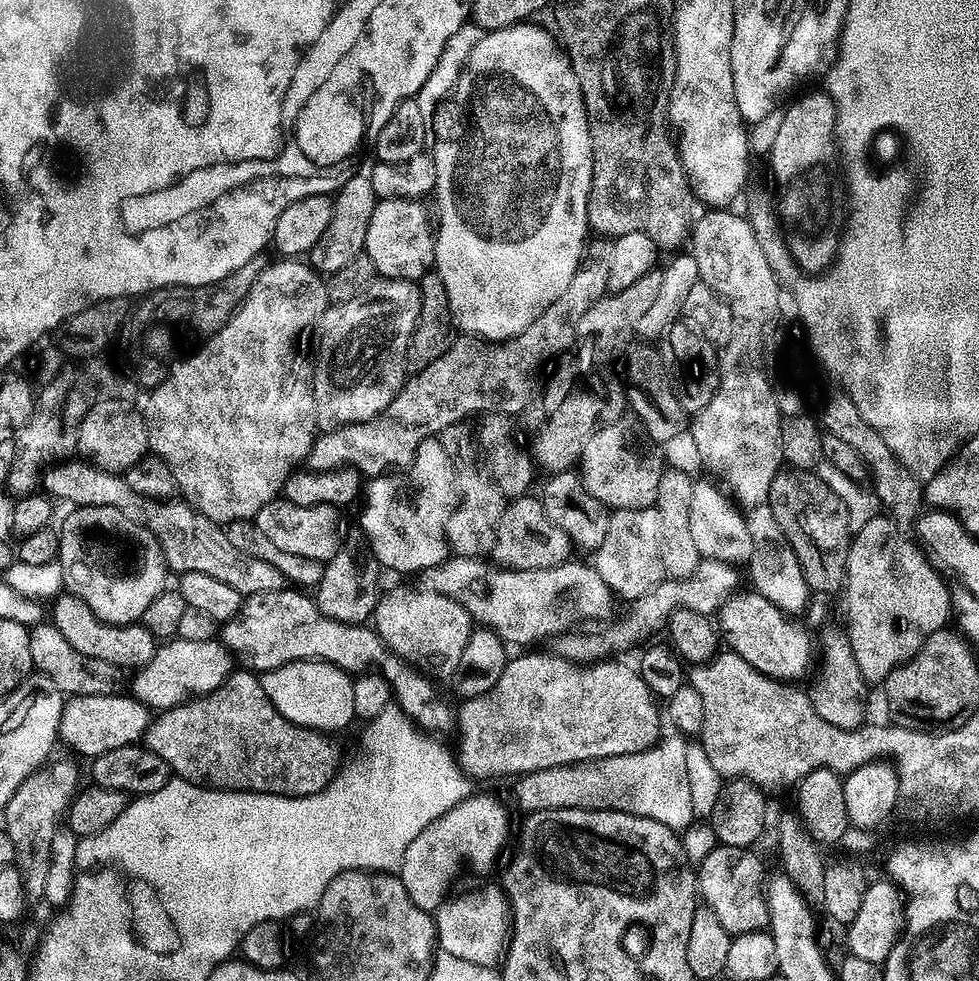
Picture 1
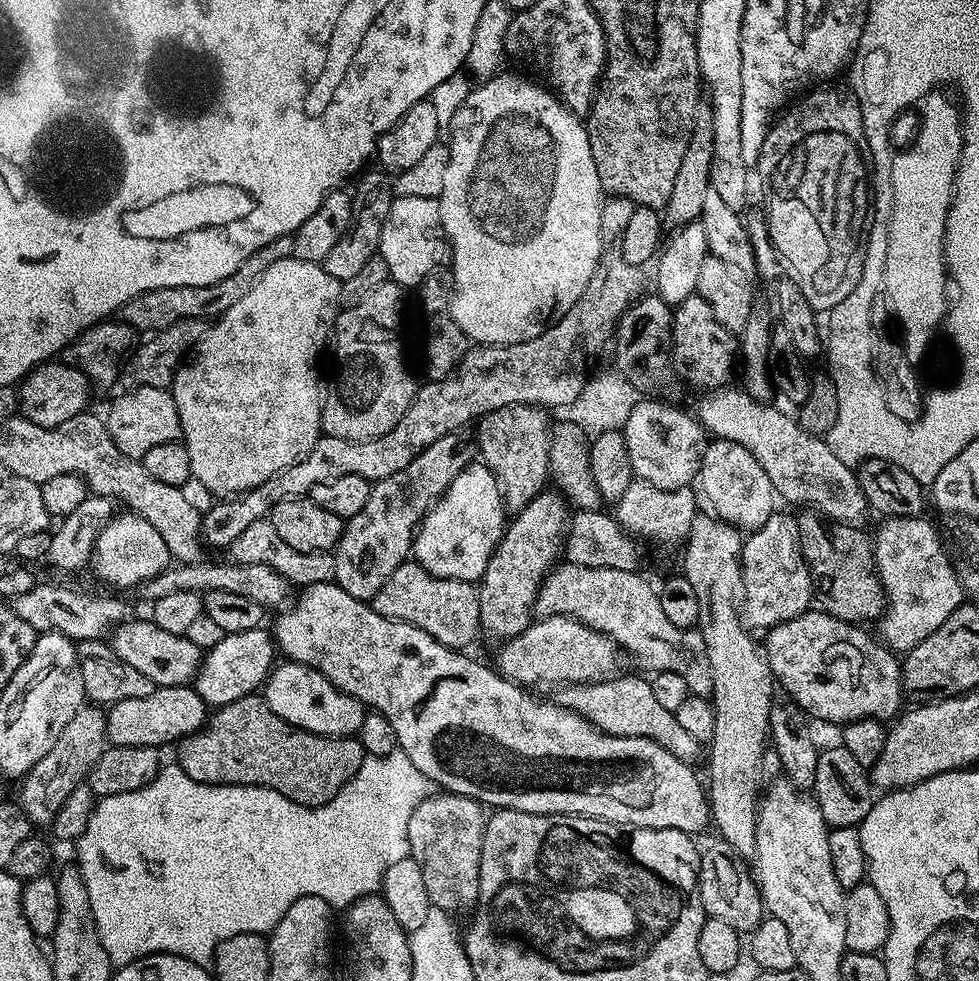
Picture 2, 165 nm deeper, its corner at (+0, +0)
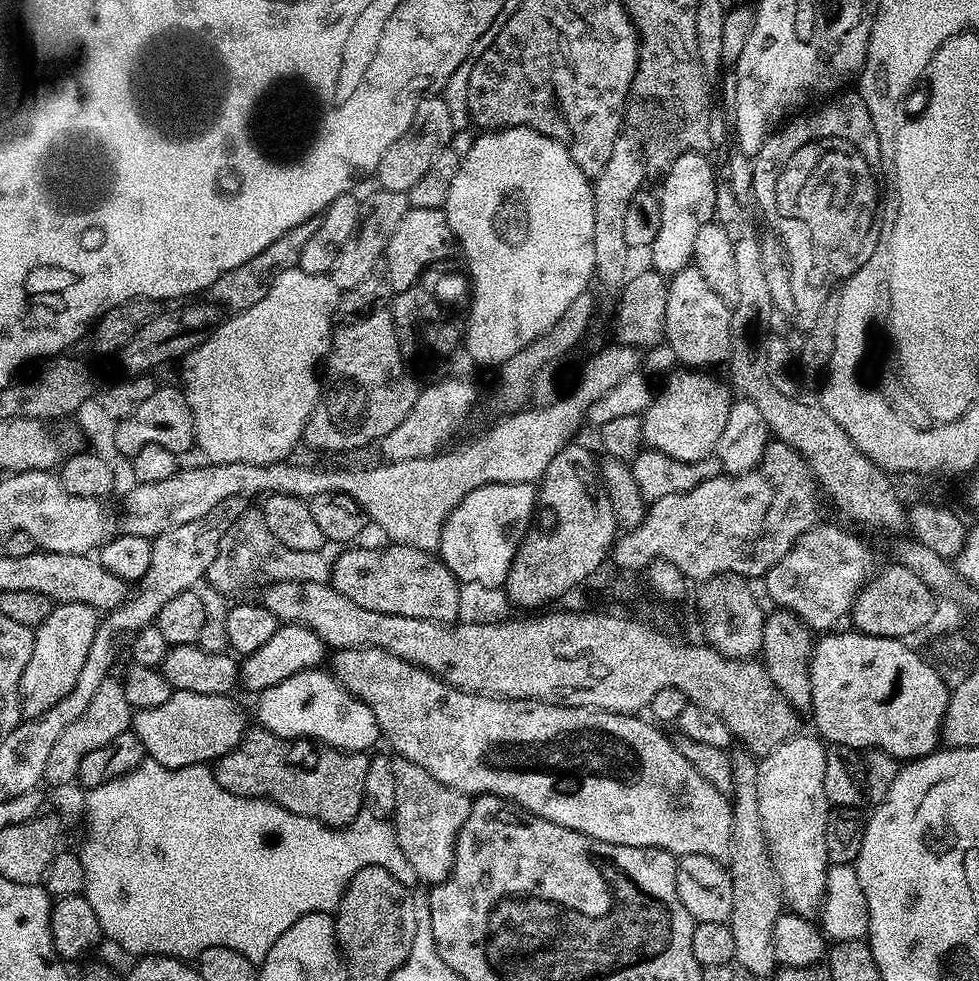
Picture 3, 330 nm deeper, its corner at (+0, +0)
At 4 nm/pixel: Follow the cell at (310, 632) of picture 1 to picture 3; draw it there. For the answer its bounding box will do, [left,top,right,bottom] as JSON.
[331,648,732,858]

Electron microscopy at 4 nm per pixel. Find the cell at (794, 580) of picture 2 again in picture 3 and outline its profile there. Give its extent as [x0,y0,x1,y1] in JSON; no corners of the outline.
[762,522,873,634]

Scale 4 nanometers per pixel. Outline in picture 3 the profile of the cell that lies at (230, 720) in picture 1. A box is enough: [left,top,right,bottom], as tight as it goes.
[214,726,369,829]

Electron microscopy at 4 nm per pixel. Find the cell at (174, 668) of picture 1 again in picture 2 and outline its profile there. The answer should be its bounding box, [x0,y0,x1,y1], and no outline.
[194,627,277,706]

